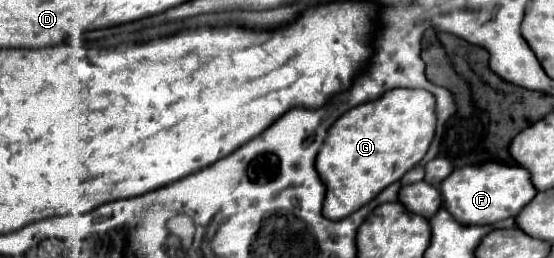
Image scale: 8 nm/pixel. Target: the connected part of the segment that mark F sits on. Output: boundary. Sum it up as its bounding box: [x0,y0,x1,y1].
[440,162,538,224]

